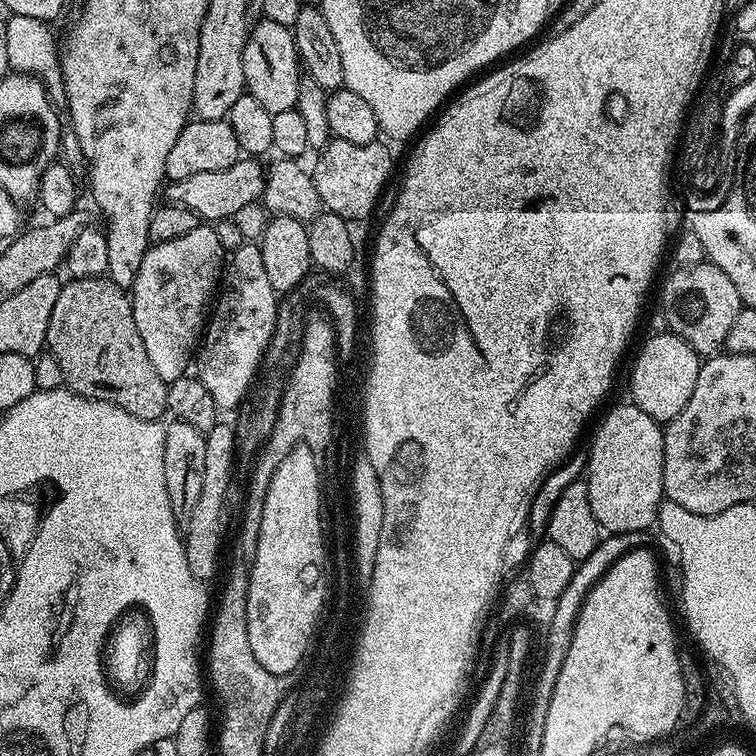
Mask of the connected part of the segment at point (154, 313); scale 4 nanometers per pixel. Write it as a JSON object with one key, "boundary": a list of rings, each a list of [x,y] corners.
{"boundary":[[[201,226],[190,234],[170,238],[170,242],[152,244],[138,266],[138,278],[130,289],[134,322],[142,334],[150,366],[165,382],[182,378],[193,363],[225,260],[226,249],[218,242],[215,227]]]}

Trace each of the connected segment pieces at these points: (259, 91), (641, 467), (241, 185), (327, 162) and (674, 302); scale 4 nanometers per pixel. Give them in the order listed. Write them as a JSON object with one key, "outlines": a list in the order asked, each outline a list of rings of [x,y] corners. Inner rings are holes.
{"outlines":[[[[263,18],[257,20],[242,50],[242,74],[247,95],[258,98],[258,102],[262,102],[266,110],[273,113],[295,108],[302,67],[300,56],[296,52],[293,29],[278,26],[278,22]]],[[[631,402],[620,404],[612,408],[604,416],[604,421],[596,428],[596,437],[592,440],[592,450],[587,453],[586,479],[590,490],[590,510],[594,510],[594,518],[598,518],[601,529],[608,534],[619,534],[622,532],[644,532],[648,527],[657,523],[660,506],[665,499],[664,487],[662,486],[662,466],[664,465],[664,428],[650,414],[646,414],[641,408],[637,408]]],[[[241,158],[226,170],[213,170],[203,174],[194,174],[190,178],[171,181],[166,188],[167,199],[190,210],[204,222],[231,220],[236,217],[242,206],[257,203],[264,195],[265,165],[256,158]]],[[[331,139],[328,145],[319,149],[316,165],[311,165],[310,171],[312,181],[318,190],[318,198],[321,205],[327,211],[341,216],[343,220],[355,222],[364,220],[376,208],[376,203],[380,200],[380,195],[384,192],[384,187],[388,184],[388,179],[392,176],[392,152],[387,148],[387,143],[373,142],[371,144],[355,144],[345,140]]],[[[711,262],[689,268],[677,267],[675,271],[665,278],[664,289],[660,292],[667,327],[683,338],[701,358],[715,356],[724,348],[726,334],[730,334],[730,326],[740,313],[742,305],[738,290],[734,282]]]]}

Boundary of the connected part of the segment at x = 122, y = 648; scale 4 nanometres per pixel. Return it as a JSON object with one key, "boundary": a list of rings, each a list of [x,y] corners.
{"boundary":[[[129,601],[123,603],[113,621],[109,621],[105,634],[99,636],[95,650],[98,655],[95,665],[100,668],[101,683],[105,684],[108,696],[122,706],[140,704],[149,689],[151,669],[160,656],[160,636],[156,632],[156,616],[146,606]]]}

